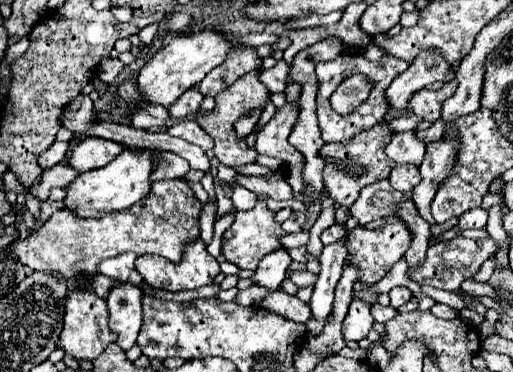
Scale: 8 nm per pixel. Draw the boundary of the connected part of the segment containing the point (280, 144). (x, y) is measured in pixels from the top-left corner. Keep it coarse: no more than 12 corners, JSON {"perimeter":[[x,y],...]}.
{"perimeter":[[287,103],[257,133],[255,149],[287,165],[293,197],[303,201],[309,229],[319,203],[303,199],[303,155],[287,141],[299,107]]}

